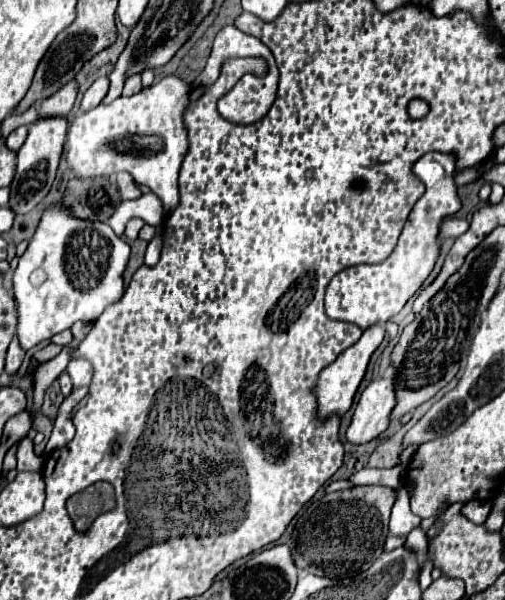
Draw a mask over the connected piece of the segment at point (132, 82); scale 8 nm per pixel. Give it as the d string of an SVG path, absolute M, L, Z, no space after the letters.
M133 74L133 76L127 76L125 78L125 86L123 86L123 94L129 96L129 94L135 94L143 88L141 76L139 74Z

